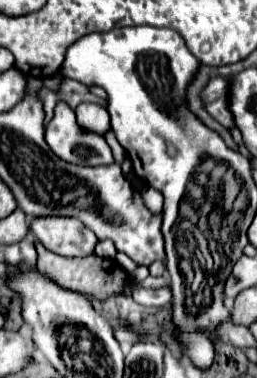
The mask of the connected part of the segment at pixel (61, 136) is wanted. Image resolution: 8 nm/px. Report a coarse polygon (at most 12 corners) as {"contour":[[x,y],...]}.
{"contour":[[58,103],[46,143],[64,161],[110,165],[102,135],[82,129],[74,111]]}

